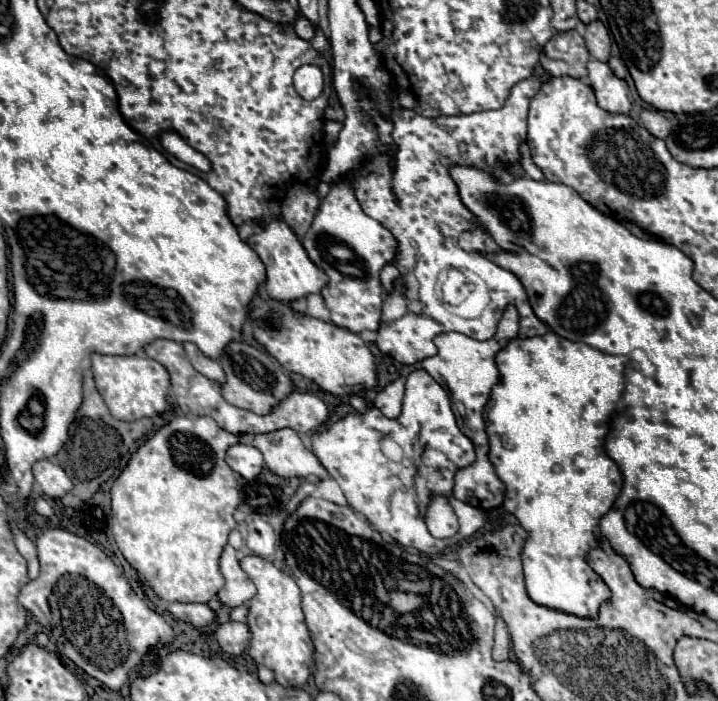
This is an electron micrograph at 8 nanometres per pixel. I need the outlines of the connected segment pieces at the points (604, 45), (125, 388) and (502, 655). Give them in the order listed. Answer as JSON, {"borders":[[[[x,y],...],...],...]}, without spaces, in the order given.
{"borders":[[[[599,20],[587,24],[585,42],[587,42],[587,50],[591,52],[593,58],[597,58],[599,62],[607,62],[609,60],[611,40],[609,40],[609,34],[607,34],[605,26]]],[[[91,356],[91,370],[95,378],[95,386],[103,396],[113,418],[123,422],[133,422],[139,418],[153,418],[163,414],[167,408],[167,392],[169,392],[169,372],[157,360],[141,358],[141,356]]],[[[497,618],[497,628],[495,628],[495,646],[493,646],[493,660],[505,662],[509,658],[509,648],[511,648],[511,636],[507,632],[507,626],[501,618]]]]}

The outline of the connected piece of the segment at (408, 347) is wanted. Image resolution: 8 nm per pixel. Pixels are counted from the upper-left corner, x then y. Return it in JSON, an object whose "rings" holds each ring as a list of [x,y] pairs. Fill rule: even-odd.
{"rings":[[[525,78],[519,84],[513,86],[507,102],[503,108],[499,110],[487,110],[487,112],[475,112],[475,114],[467,114],[467,116],[439,116],[439,118],[425,118],[413,110],[403,110],[401,116],[393,114],[391,122],[393,122],[393,140],[399,146],[397,154],[395,154],[395,170],[389,170],[389,158],[387,156],[379,156],[379,158],[371,158],[367,160],[355,174],[355,196],[363,208],[363,212],[367,216],[371,216],[373,220],[377,220],[379,224],[383,224],[399,242],[397,248],[397,268],[401,270],[403,276],[409,276],[413,273],[419,282],[419,296],[415,300],[411,300],[403,290],[395,290],[393,294],[385,296],[385,304],[383,304],[383,316],[381,316],[381,328],[377,332],[377,348],[397,360],[399,364],[417,364],[429,356],[437,354],[437,348],[433,344],[433,338],[437,334],[443,332],[451,332],[451,330],[459,330],[465,336],[471,336],[475,340],[489,340],[495,334],[497,322],[501,318],[501,312],[507,304],[517,306],[519,310],[519,334],[517,338],[533,338],[533,336],[541,336],[547,332],[547,326],[533,314],[527,294],[523,290],[523,284],[519,282],[519,278],[503,268],[499,268],[497,264],[493,264],[491,260],[487,260],[483,253],[499,252],[501,249],[490,234],[487,234],[477,222],[475,216],[461,204],[459,194],[457,194],[457,186],[449,176],[449,166],[455,164],[465,164],[465,166],[477,166],[481,170],[485,170],[485,166],[497,166],[493,170],[493,174],[497,178],[501,178],[503,174],[503,166],[505,162],[517,162],[519,156],[519,144],[525,140],[527,136],[527,108],[529,108],[529,98],[533,98],[541,88],[541,82],[537,78]],[[465,142],[467,144],[467,154],[459,152],[459,144]],[[449,270],[461,270],[461,272],[473,272],[477,274],[491,290],[491,302],[489,306],[483,310],[483,314],[479,318],[459,318],[453,312],[449,312],[447,306],[453,304],[445,304],[440,299],[439,290],[443,280],[447,278],[445,272]]]}

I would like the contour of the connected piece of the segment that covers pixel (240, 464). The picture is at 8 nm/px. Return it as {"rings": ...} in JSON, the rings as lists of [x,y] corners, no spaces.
{"rings":[[[235,444],[227,450],[227,464],[245,480],[253,480],[263,468],[263,454],[255,446]]]}

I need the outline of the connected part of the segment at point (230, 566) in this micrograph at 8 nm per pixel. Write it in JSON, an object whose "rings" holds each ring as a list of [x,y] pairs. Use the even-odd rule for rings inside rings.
{"rings":[[[225,546],[223,554],[221,554],[221,574],[225,578],[225,586],[221,588],[217,598],[225,606],[235,608],[235,606],[247,604],[253,598],[255,586],[249,580],[249,576],[241,570],[237,550],[233,546]]]}

